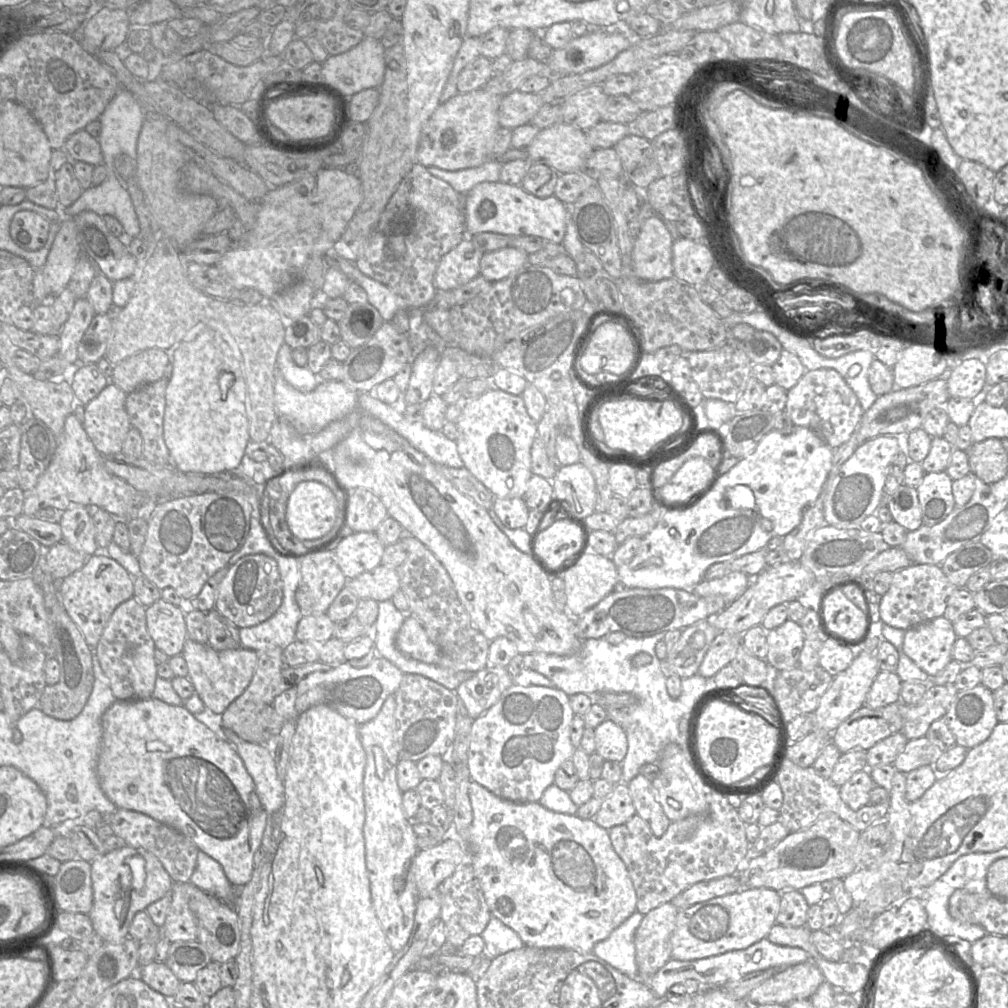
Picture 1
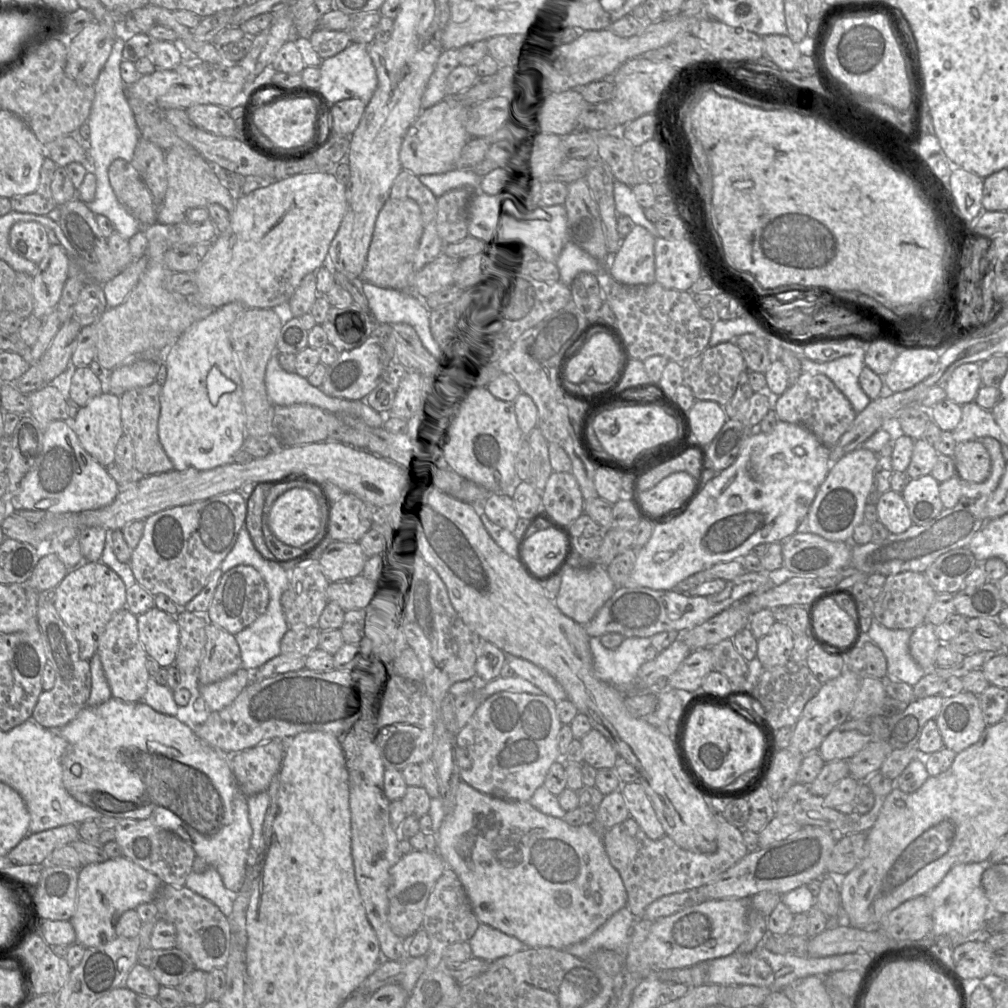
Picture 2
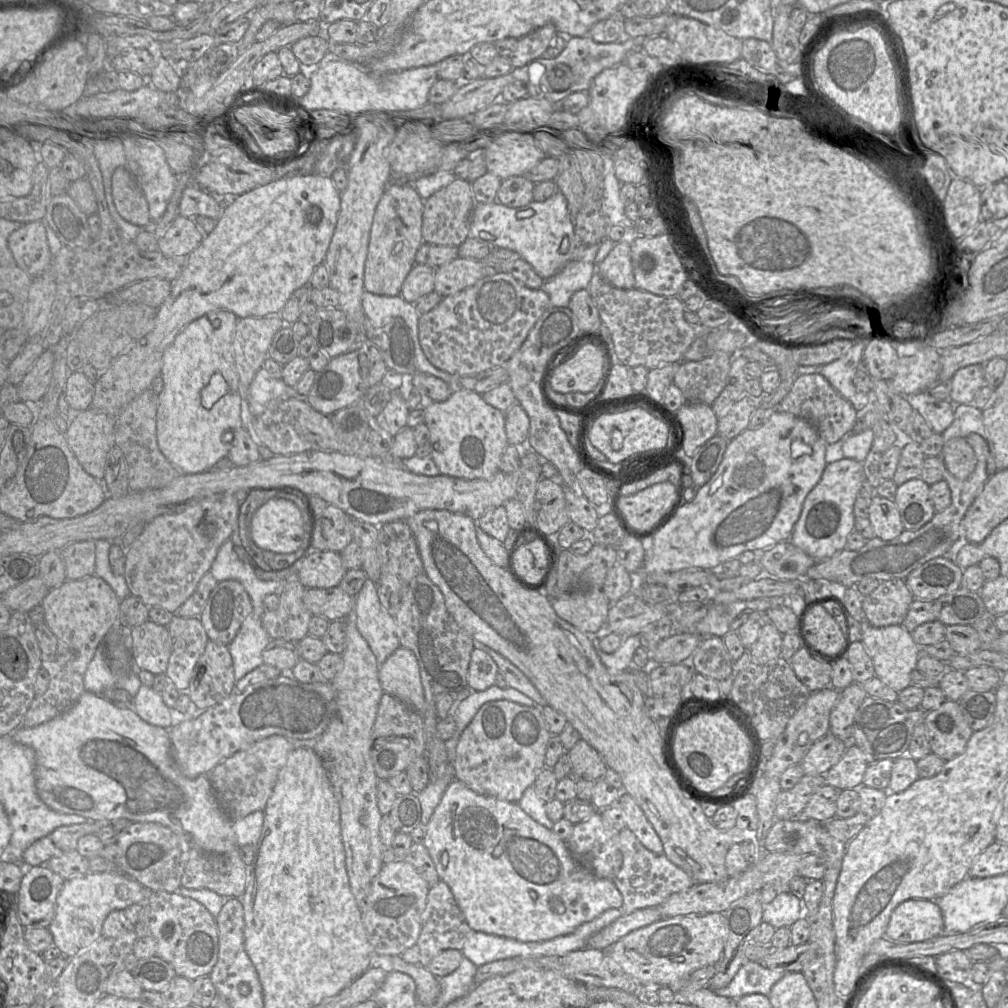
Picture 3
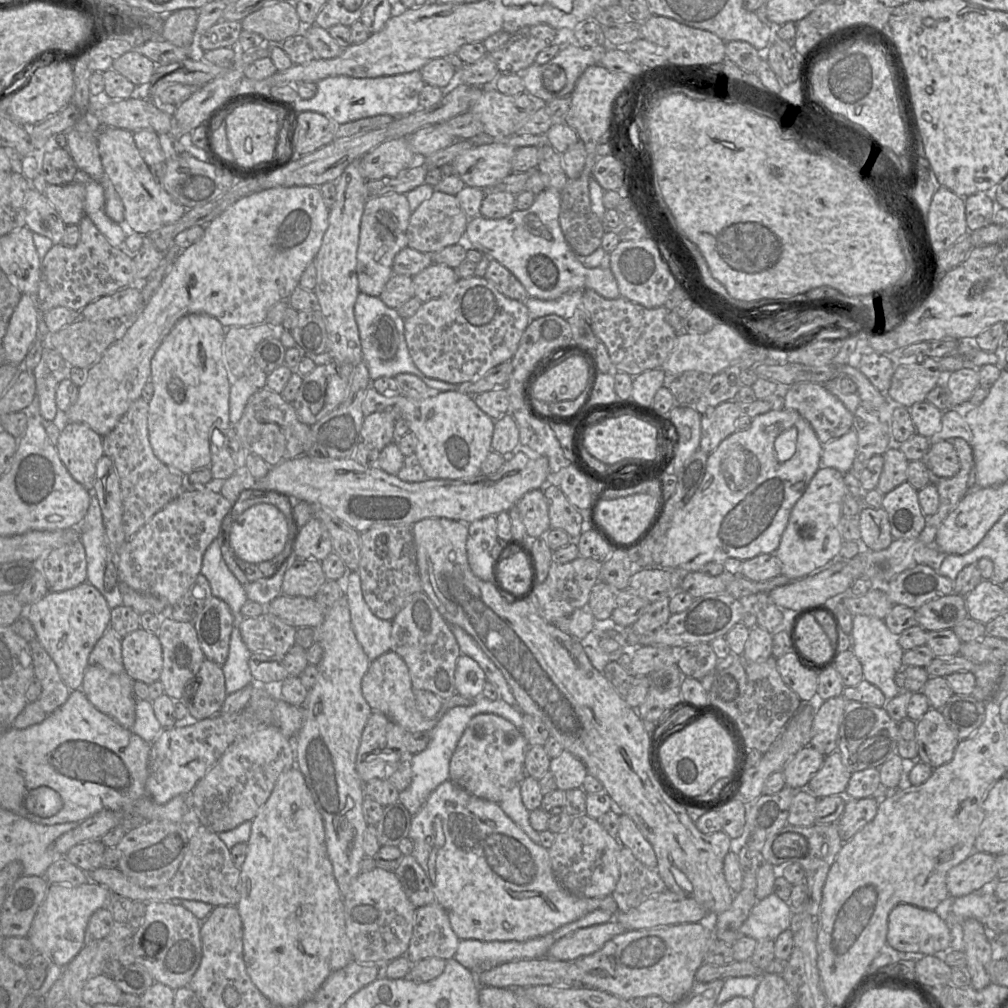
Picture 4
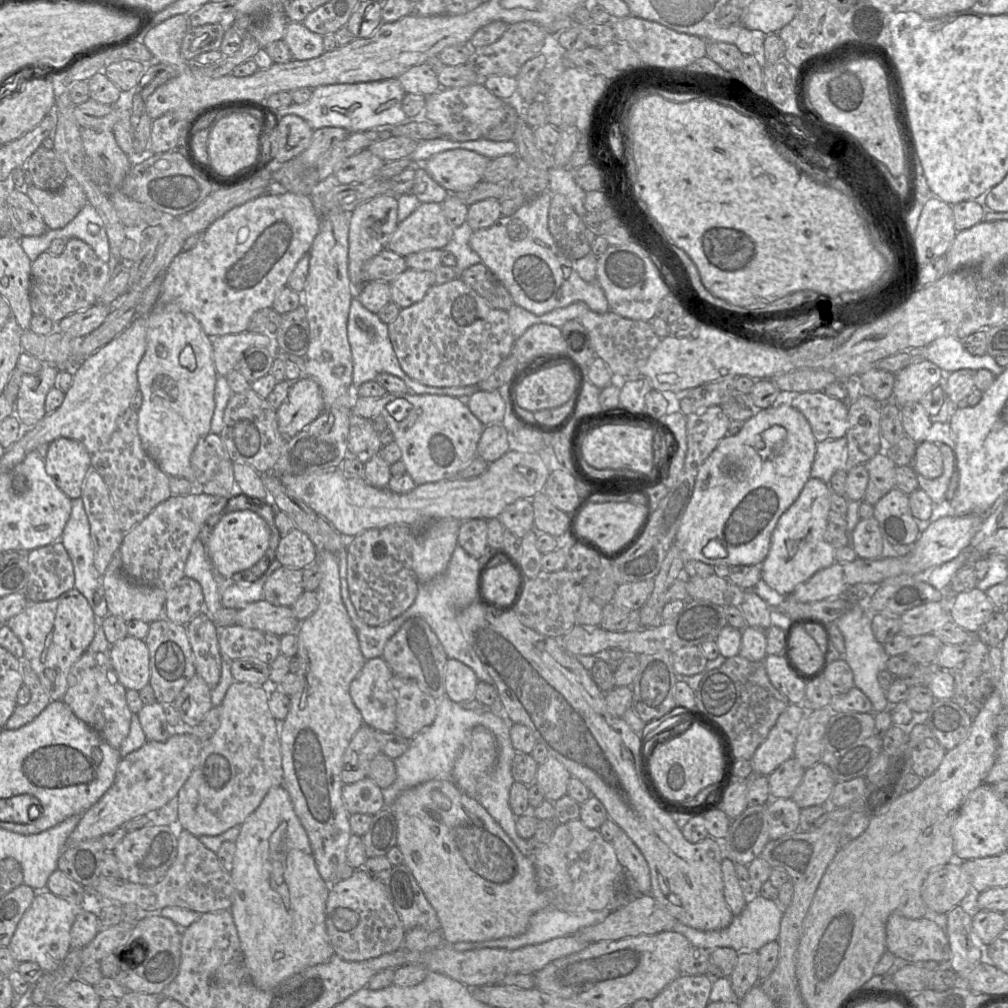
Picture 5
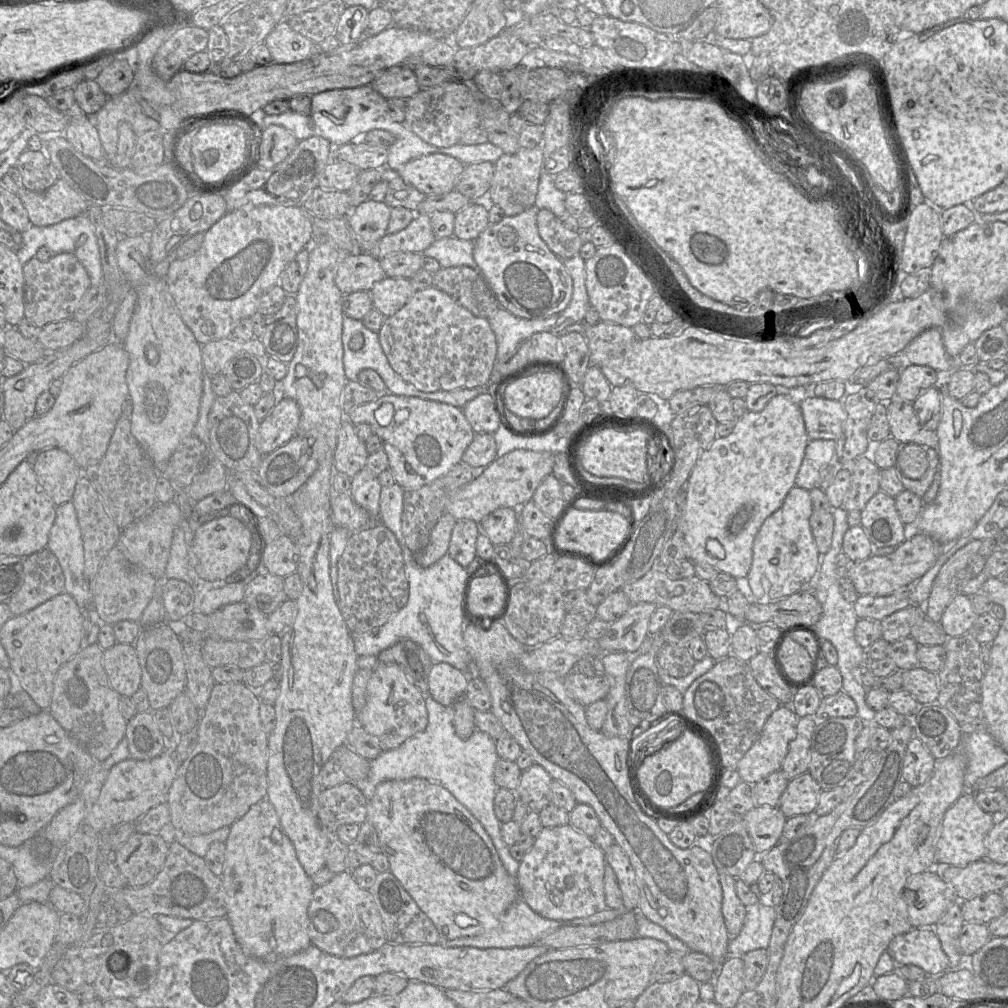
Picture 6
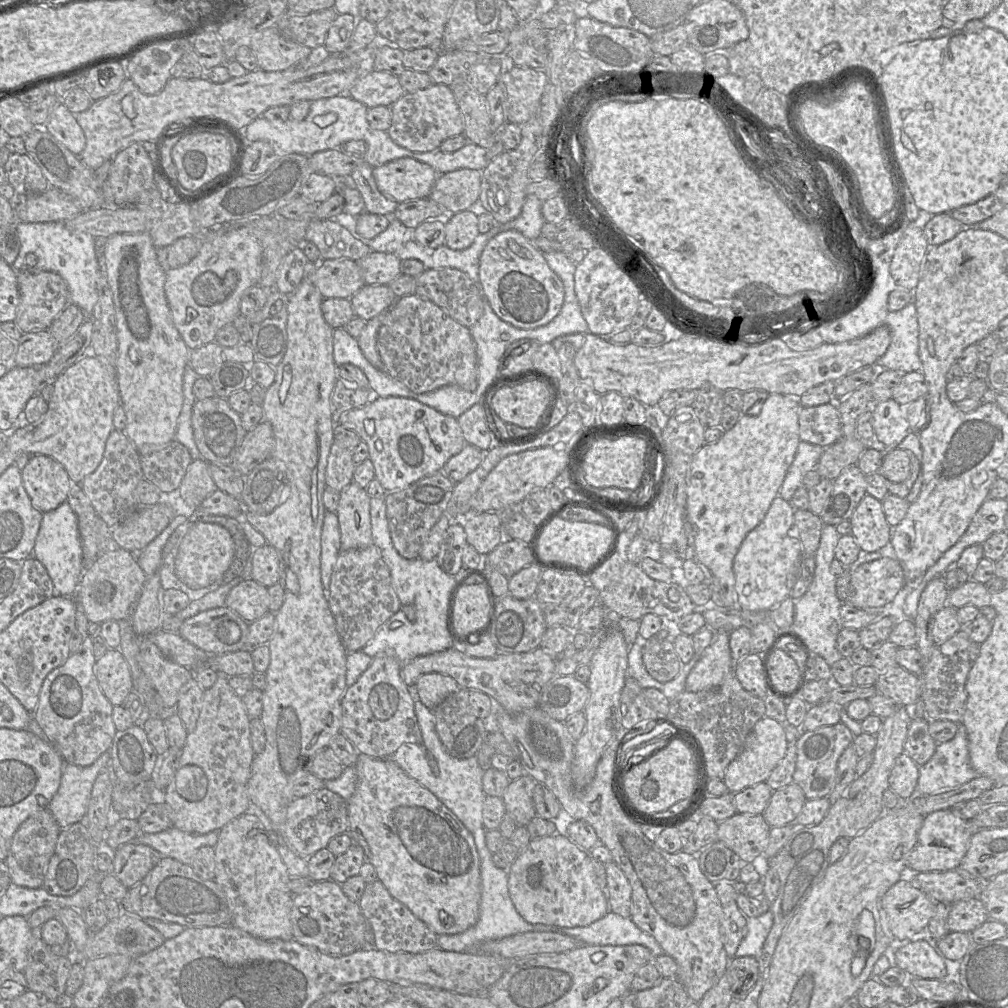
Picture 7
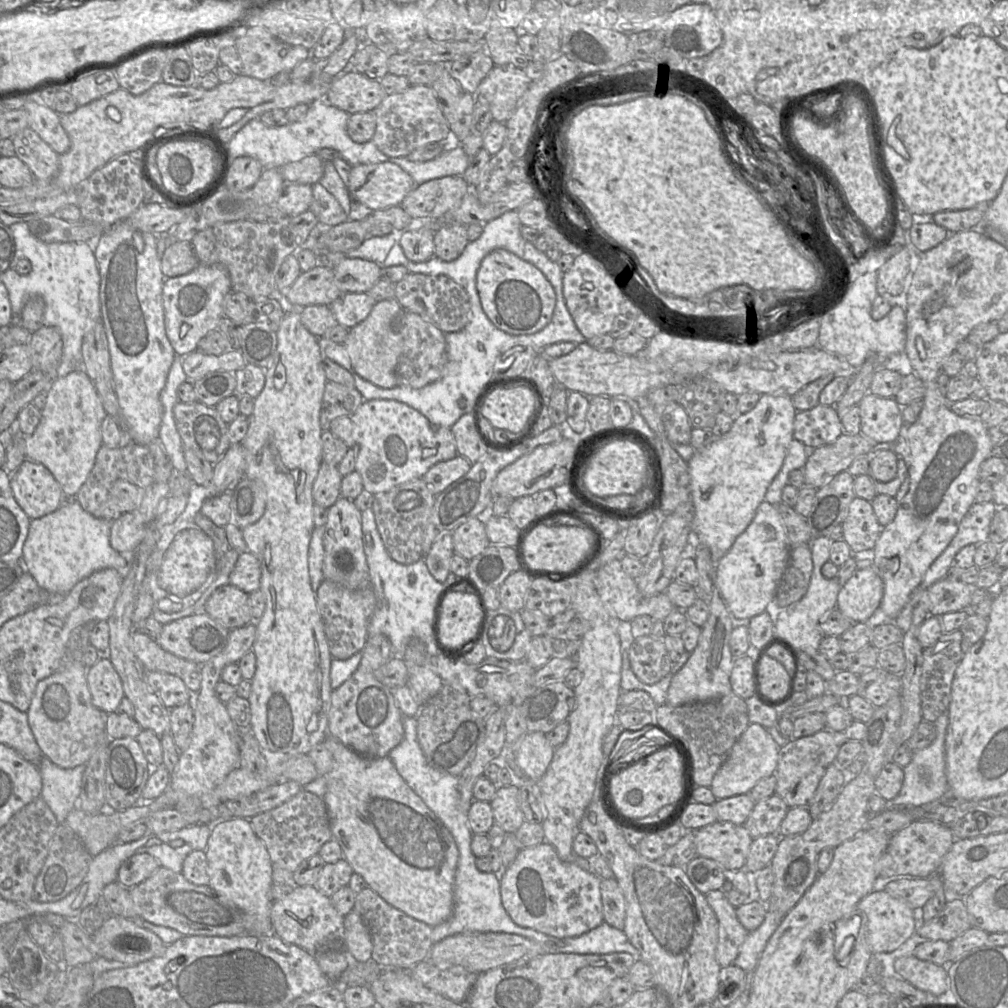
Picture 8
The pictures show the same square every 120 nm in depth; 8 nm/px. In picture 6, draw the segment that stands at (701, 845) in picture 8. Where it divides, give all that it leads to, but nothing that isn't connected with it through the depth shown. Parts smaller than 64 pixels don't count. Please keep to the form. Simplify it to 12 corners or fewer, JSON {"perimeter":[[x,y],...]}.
{"perimeter":[[777,806],[741,816],[757,856],[781,841],[787,818]]}

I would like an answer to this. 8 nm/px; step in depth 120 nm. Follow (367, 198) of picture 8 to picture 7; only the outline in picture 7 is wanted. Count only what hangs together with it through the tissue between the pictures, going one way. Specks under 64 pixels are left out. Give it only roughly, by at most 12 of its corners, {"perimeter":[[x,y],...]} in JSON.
{"perimeter":[[413,158],[373,167],[398,204],[427,198],[440,176]]}

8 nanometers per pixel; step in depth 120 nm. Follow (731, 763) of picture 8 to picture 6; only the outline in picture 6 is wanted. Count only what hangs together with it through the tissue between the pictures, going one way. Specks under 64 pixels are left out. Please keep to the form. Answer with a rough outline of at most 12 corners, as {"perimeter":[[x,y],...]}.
{"perimeter":[[781,705],[736,770],[756,784],[781,769],[798,716]]}

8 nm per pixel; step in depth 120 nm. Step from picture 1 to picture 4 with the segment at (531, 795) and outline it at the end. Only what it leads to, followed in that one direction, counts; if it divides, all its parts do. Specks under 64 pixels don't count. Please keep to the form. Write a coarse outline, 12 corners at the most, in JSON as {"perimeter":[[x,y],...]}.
{"perimeter":[[493,714],[475,715],[450,780],[499,803],[524,779],[529,744]]}

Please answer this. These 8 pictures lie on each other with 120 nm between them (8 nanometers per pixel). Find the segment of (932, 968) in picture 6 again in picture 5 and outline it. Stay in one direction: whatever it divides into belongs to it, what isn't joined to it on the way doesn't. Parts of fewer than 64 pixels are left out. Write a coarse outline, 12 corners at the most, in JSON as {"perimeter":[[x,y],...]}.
{"perimeter":[[892,913],[886,949],[910,962],[951,960],[946,932]]}

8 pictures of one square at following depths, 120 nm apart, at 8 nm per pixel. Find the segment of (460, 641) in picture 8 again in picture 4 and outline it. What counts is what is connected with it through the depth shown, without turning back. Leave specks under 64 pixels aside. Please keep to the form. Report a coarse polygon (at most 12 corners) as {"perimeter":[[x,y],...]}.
{"perimeter":[[516,552],[497,564],[492,582],[515,597],[527,589],[527,558]]}

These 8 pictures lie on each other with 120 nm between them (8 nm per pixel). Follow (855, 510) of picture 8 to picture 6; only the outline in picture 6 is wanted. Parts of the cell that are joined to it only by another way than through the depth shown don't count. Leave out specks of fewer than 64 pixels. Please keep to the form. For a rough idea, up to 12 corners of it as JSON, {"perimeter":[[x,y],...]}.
{"perimeter":[[879,491],[861,511],[874,548],[909,537],[895,499]]}

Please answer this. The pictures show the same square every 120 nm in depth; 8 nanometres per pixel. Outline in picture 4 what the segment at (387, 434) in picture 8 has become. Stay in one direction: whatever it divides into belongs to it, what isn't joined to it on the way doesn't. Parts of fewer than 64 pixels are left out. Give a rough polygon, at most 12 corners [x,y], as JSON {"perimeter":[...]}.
{"perimeter":[[372,386],[364,416],[403,417],[429,479],[480,474],[495,420],[474,396]]}

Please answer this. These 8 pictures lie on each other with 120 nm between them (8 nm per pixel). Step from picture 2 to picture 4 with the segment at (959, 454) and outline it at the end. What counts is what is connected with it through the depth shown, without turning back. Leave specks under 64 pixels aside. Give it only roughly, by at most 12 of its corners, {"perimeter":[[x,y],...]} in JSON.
{"perimeter":[[947,440],[933,441],[925,462],[939,477],[960,470],[956,450]]}

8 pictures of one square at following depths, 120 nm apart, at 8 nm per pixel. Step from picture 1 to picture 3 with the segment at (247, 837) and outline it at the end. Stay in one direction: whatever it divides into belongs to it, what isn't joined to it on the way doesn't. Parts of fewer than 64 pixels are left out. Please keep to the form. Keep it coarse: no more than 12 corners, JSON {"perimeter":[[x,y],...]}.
{"perimeter":[[104,695],[12,739],[52,810],[238,847],[168,728]]}

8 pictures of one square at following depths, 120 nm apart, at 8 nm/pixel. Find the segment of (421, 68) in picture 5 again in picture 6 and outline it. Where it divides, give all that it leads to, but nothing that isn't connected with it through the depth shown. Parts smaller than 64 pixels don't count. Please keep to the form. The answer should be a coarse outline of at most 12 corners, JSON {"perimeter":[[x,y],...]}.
{"perimeter":[[403,65],[383,71],[370,85],[387,100],[421,90]]}

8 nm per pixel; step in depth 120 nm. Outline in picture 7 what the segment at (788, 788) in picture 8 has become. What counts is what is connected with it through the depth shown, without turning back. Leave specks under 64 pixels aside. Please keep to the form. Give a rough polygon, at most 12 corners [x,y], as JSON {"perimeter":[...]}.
{"perimeter":[[839,722],[796,741],[793,782],[827,797],[855,735]]}

